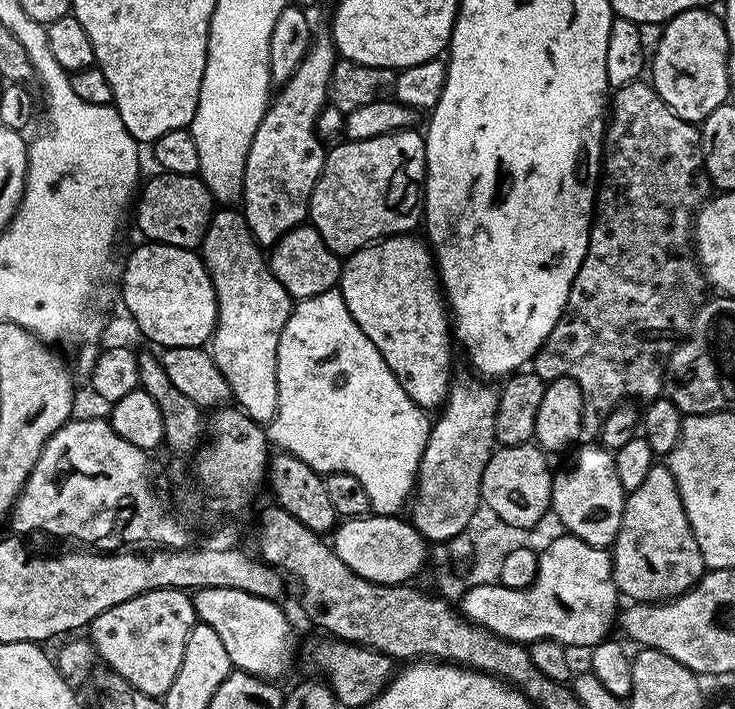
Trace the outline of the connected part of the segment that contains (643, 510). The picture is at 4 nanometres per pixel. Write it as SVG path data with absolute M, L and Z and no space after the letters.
M653 463L650 474L646 474L646 478L642 481L642 486L627 493L622 522L616 535L616 543L611 545L610 555L612 580L616 584L617 593L621 597L629 596L627 599L632 602L672 600L675 596L680 596L696 587L696 583L704 577L706 569L702 550L698 550L694 530L690 530L690 522L686 518L686 510L678 494L678 482L667 463Z

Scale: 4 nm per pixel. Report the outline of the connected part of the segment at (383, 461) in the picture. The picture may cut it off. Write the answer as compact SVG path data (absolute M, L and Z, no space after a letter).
M340 291L295 301L278 342L278 414L266 425L266 435L279 451L294 454L294 458L321 474L354 474L370 497L372 512L394 516L403 513L403 508L405 511L414 495L416 472L430 431L428 416L402 390L398 378L378 354L378 346L362 334Z

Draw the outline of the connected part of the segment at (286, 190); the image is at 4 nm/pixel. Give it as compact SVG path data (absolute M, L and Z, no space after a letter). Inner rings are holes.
M317 31L298 70L271 97L254 142L250 142L244 167L242 215L261 249L271 249L288 231L308 220L310 198L326 155L325 145L316 133L316 119L329 103L328 87L337 59L331 35Z

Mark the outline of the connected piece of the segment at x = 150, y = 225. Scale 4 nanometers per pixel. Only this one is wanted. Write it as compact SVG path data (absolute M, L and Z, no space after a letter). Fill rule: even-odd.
M161 171L159 175L139 189L138 199L134 204L136 224L144 235L143 239L154 244L199 249L214 215L212 193L199 175L183 176L166 171Z

